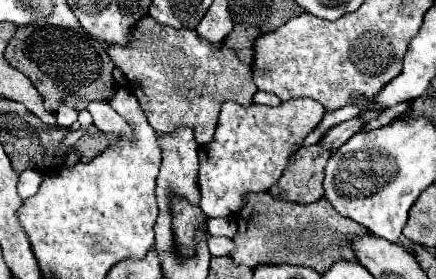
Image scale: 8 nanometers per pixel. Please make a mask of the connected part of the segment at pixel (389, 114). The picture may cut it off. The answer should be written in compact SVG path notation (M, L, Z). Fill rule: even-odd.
M407 101L385 109L379 118L367 123L362 131L375 130L389 124L393 119L400 117L408 109L410 104L411 101Z

